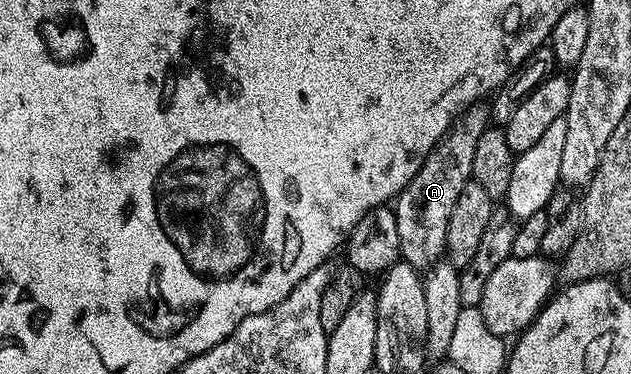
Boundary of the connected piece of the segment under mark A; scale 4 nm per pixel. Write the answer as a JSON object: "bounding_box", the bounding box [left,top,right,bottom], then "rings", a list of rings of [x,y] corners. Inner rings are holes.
{"bounding_box":[393,104,489,272],"rings":[[[476,104],[463,111],[447,130],[447,135],[424,158],[417,176],[394,199],[393,209],[397,220],[399,257],[413,269],[426,272],[444,257],[449,232],[449,216],[457,205],[461,188],[472,181],[473,155],[481,132],[489,129],[489,110],[486,105]]]}

